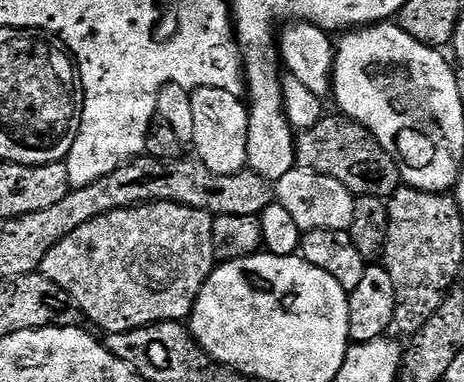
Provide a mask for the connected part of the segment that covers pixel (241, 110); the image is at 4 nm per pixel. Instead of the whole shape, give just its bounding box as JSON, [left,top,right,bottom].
[191,88,248,174]

